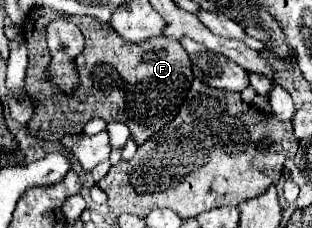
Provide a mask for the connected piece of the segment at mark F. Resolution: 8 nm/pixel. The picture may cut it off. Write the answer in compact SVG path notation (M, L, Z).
M74 17L74 23L82 31L86 45L76 57L80 87L72 95L60 95L44 79L50 55L46 47L46 31L28 25L24 29L24 41L28 45L28 71L26 89L36 101L34 115L26 125L34 137L60 141L68 133L80 131L88 119L104 117L108 123L122 121L130 127L136 143L144 143L148 137L158 133L168 121L176 117L182 101L194 79L190 57L184 47L168 37L156 37L142 43L124 41L110 25L96 21L94 17Z

